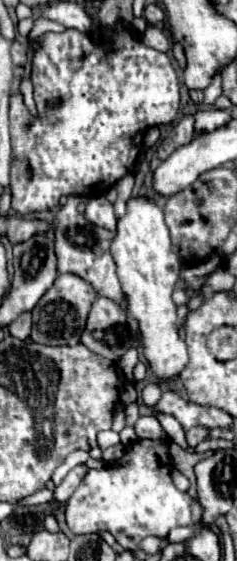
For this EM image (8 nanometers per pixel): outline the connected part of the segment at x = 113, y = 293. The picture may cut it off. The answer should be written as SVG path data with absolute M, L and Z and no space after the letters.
M71 195L71 197L67 197L67 203L61 207L61 211L57 213L57 221L55 221L57 271L59 273L73 273L73 275L85 279L87 283L91 283L99 295L121 303L123 291L121 291L121 283L119 283L117 273L115 273L113 257L109 253L109 247L115 239L115 233L101 229L101 227L95 227L95 233L93 233L93 225L77 211L79 203L81 203L81 197Z

